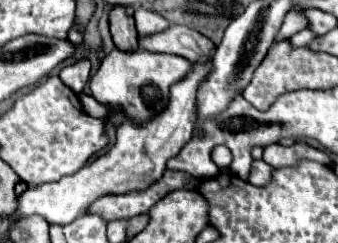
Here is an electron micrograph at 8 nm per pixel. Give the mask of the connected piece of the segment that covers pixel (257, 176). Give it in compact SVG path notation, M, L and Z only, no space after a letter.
M254 161L254 163L252 163L252 169L250 169L248 181L254 183L254 185L264 185L264 183L270 181L270 171L272 171L272 167L270 167L268 163L264 163L264 161Z

